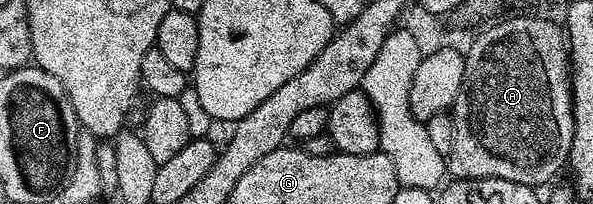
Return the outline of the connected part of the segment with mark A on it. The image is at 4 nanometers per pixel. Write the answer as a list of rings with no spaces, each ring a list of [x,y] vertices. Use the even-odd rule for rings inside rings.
[[[507,17],[496,25],[488,27],[484,33],[475,37],[471,50],[465,53],[465,79],[461,83],[461,91],[457,95],[453,106],[455,119],[455,130],[457,139],[453,142],[453,151],[449,158],[449,173],[452,178],[465,181],[476,181],[477,179],[509,179],[509,183],[521,183],[532,187],[540,187],[546,181],[551,181],[559,173],[559,168],[568,164],[571,156],[571,144],[575,134],[575,102],[571,95],[571,59],[569,46],[562,28],[559,29],[551,21],[543,17]]]

